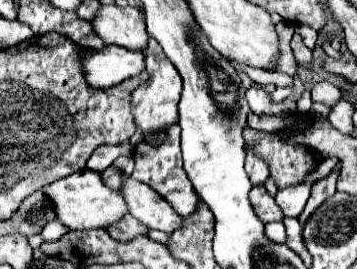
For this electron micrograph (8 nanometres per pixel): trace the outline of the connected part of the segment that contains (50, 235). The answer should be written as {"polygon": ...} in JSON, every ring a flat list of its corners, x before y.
{"polygon":[[50,221,44,229,42,229,42,237,44,241,58,241,62,235,70,233,70,229,66,229,66,225,62,225,60,221]]}

